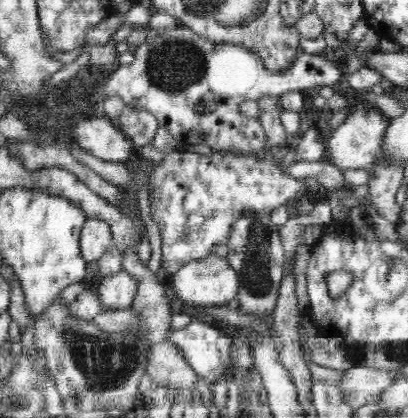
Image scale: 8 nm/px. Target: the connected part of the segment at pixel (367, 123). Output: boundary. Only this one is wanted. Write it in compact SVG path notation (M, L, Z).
M357 104L351 108L349 118L330 134L327 140L327 156L339 169L360 170L377 162L380 142L388 128L388 119L377 108Z

